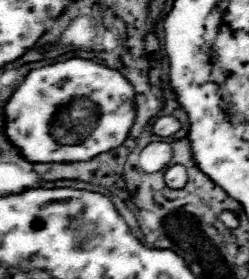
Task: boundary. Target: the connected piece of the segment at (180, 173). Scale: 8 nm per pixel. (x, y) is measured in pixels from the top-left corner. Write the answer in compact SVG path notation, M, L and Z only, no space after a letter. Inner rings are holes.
M172 164L164 170L164 182L168 188L172 190L180 190L188 184L188 174L186 174L186 168L182 164Z

